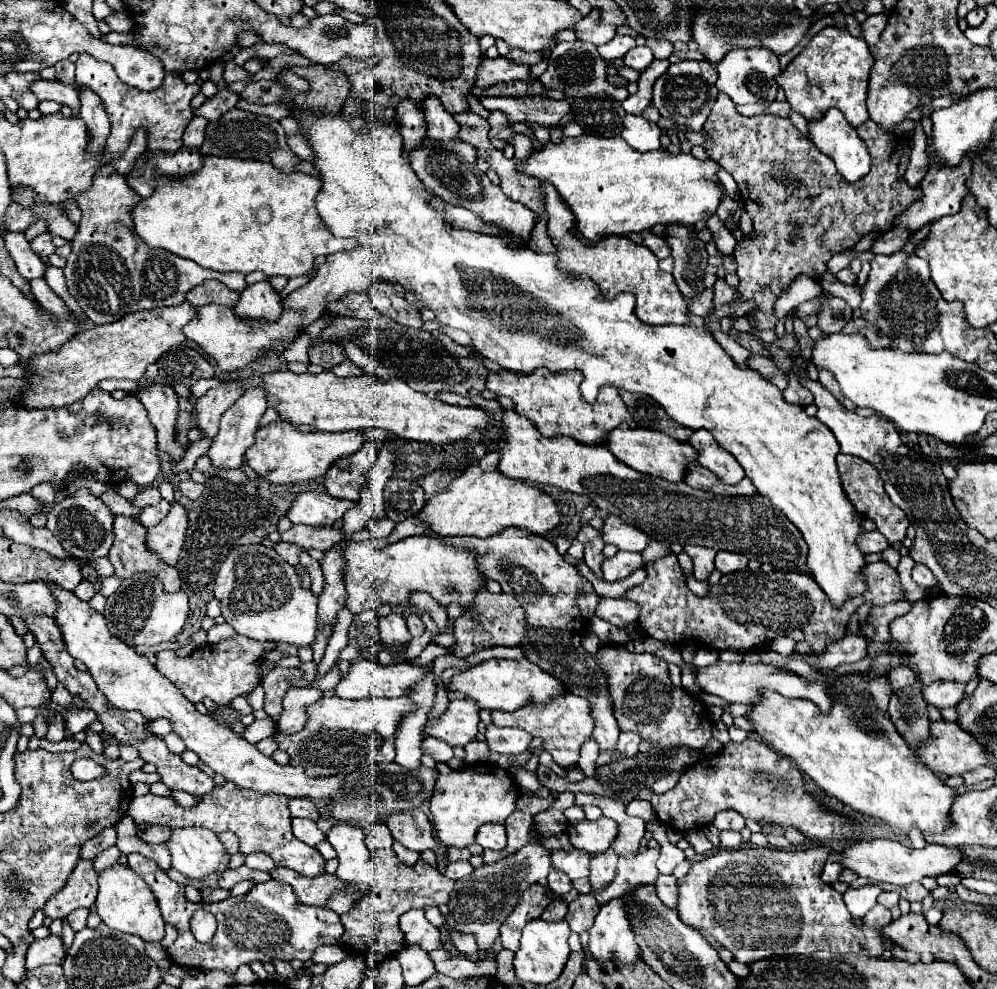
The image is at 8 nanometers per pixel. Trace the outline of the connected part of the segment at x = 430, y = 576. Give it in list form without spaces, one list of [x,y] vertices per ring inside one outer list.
[[[416,535],[402,539],[398,543],[386,545],[384,549],[374,549],[374,541],[350,541],[344,557],[346,557],[346,607],[358,615],[368,609],[376,609],[382,603],[390,605],[406,605],[410,595],[416,591],[424,591],[434,597],[444,609],[450,603],[456,603],[468,613],[474,603],[474,597],[480,589],[484,589],[486,575],[480,571],[478,553],[468,547],[454,547],[436,537]]]

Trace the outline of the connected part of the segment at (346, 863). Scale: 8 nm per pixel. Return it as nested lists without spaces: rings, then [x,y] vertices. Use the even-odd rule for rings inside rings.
[[[336,823],[336,825],[328,831],[326,839],[332,843],[332,847],[334,847],[336,853],[338,853],[340,865],[338,865],[338,869],[336,869],[336,877],[340,877],[342,881],[348,883],[346,893],[340,893],[340,897],[342,897],[344,901],[328,901],[328,907],[330,907],[332,911],[336,911],[338,915],[342,915],[342,913],[346,913],[346,911],[352,907],[354,899],[356,899],[362,891],[368,891],[368,889],[374,885],[374,867],[372,867],[372,863],[370,863],[370,851],[368,851],[368,845],[366,845],[366,831],[364,831],[362,825]]]

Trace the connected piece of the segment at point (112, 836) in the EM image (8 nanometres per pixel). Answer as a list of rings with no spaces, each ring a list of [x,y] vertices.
[[[114,827],[102,829],[100,835],[88,839],[88,841],[82,845],[82,851],[80,851],[82,855],[80,855],[80,857],[82,857],[82,859],[90,859],[90,857],[102,853],[104,849],[108,849],[108,847],[114,845],[114,843],[116,843],[116,831],[114,831]]]

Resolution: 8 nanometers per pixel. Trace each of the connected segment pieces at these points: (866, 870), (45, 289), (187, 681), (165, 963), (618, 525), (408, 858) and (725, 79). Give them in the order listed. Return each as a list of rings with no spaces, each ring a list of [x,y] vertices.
[[[872,839],[872,841],[862,841],[854,843],[848,849],[844,849],[844,865],[848,869],[854,869],[858,875],[868,877],[878,883],[894,883],[894,885],[910,885],[916,881],[922,881],[924,877],[940,877],[948,873],[956,873],[958,865],[962,865],[968,857],[956,849],[956,847],[944,847],[944,845],[934,845],[926,843],[924,849],[912,849],[904,847],[898,841],[892,839]]]
[[[44,278],[32,280],[30,286],[34,297],[45,309],[56,313],[56,315],[62,317],[62,319],[68,317],[69,309],[63,300],[51,290]]]
[[[238,635],[222,643],[206,643],[186,659],[178,659],[174,651],[162,651],[156,655],[156,669],[164,677],[168,677],[190,701],[202,701],[204,697],[208,697],[216,705],[228,705],[234,697],[256,689],[256,685],[260,683],[258,663],[266,655],[266,651],[272,651],[274,647],[274,643],[262,643]]]
[[[145,943],[145,950],[153,961],[156,962],[160,969],[169,969],[172,962],[167,954],[166,949],[160,943]]]
[[[608,515],[604,519],[604,527],[600,529],[604,543],[616,545],[622,551],[644,551],[648,543],[648,535],[624,521],[616,515]]]
[[[394,841],[392,849],[396,851],[396,855],[398,855],[398,859],[400,859],[402,863],[416,863],[418,857],[420,857],[420,853],[416,853],[416,851],[408,851],[408,849],[402,847],[398,841]]]
[[[732,49],[730,53],[724,55],[724,59],[714,63],[714,69],[718,73],[716,79],[718,91],[726,93],[734,103],[766,105],[776,101],[776,93],[778,93],[776,75],[780,75],[776,53],[768,53],[768,49]]]

